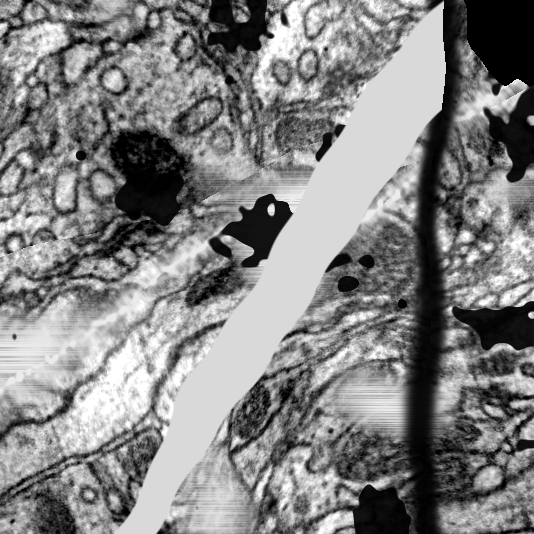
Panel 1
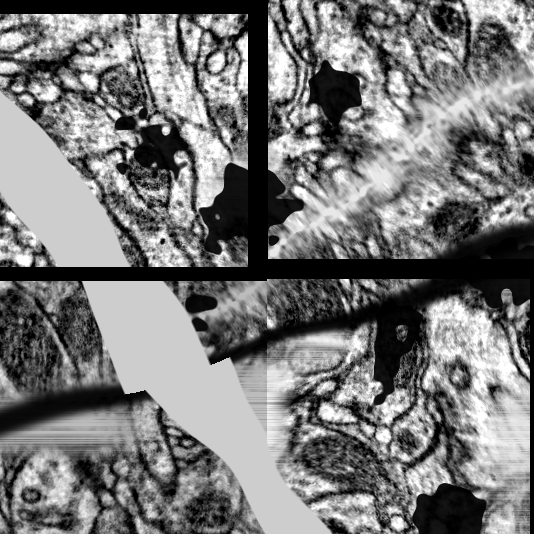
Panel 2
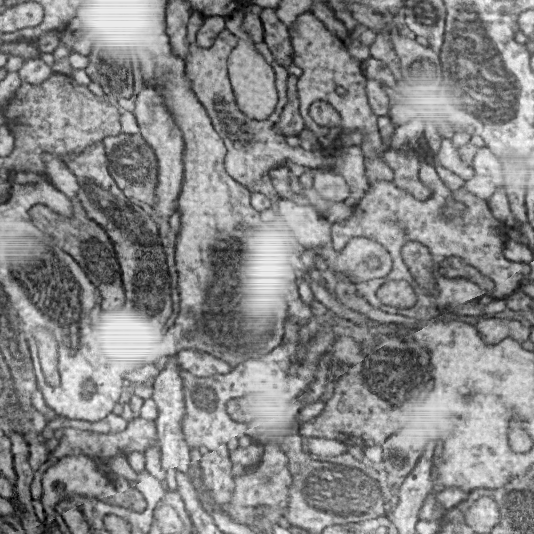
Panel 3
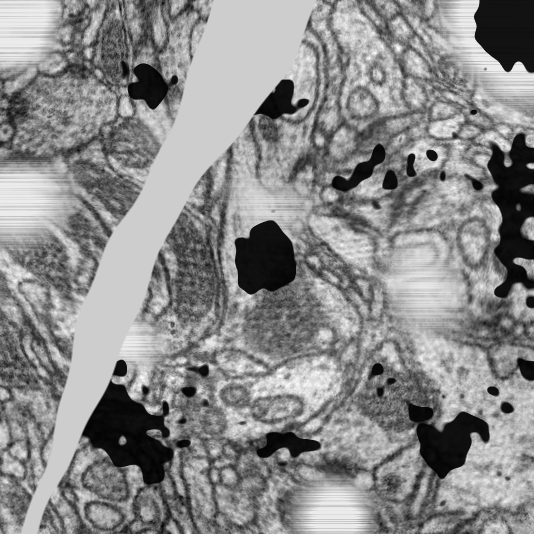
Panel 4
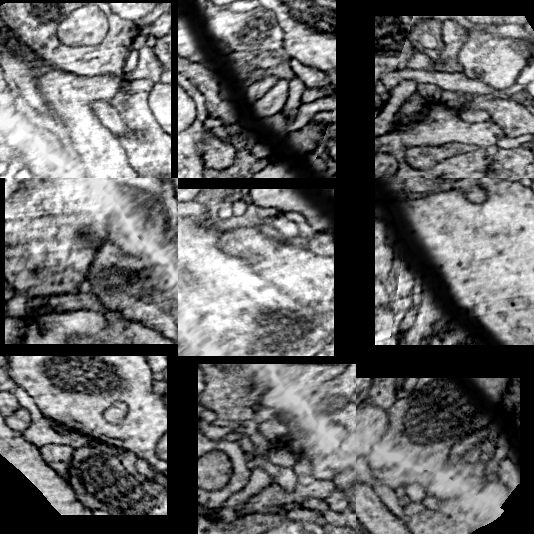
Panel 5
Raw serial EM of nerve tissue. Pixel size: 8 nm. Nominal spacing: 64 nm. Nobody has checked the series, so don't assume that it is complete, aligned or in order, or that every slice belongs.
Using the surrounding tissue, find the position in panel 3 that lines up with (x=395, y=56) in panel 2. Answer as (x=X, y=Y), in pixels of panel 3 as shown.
(x=378, y=62)

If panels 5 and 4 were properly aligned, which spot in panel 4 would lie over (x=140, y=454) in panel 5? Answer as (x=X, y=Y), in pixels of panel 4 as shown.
(x=43, y=335)

